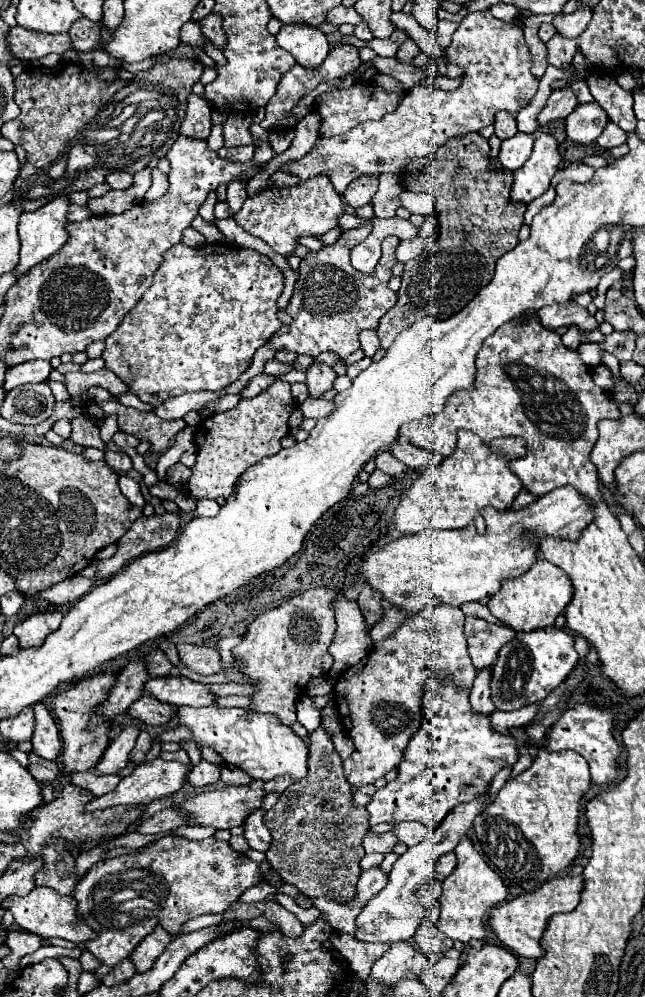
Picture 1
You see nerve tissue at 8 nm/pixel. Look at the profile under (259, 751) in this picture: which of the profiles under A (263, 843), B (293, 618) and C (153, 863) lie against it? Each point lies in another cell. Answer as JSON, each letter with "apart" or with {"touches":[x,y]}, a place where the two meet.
{"A":"apart","B":{"touches":[270,714]},"C":"apart"}

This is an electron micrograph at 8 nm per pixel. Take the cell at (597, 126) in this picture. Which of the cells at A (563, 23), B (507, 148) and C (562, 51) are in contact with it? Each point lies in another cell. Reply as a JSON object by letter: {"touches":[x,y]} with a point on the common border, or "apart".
{"A":"apart","B":"apart","C":"apart"}

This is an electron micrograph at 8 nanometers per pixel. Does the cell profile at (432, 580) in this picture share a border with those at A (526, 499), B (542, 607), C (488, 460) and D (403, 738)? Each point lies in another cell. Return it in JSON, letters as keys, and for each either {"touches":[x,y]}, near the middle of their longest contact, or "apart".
{"A":{"touches":[524,507]},"B":{"touches":[515,577]},"C":{"touches":[466,525]},"D":{"touches":[447,604]}}

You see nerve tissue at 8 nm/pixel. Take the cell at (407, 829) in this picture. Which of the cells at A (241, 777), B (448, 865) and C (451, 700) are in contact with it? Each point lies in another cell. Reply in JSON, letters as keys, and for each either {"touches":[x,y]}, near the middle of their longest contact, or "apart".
{"A":"apart","B":"apart","C":{"touches":[415,821]}}

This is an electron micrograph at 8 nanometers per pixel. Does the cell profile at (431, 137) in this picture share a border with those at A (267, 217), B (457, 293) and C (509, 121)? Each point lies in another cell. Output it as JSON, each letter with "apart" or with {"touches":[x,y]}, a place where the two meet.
{"A":{"touches":[329,181]},"B":{"touches":[437,148]},"C":{"touches":[500,111]}}

